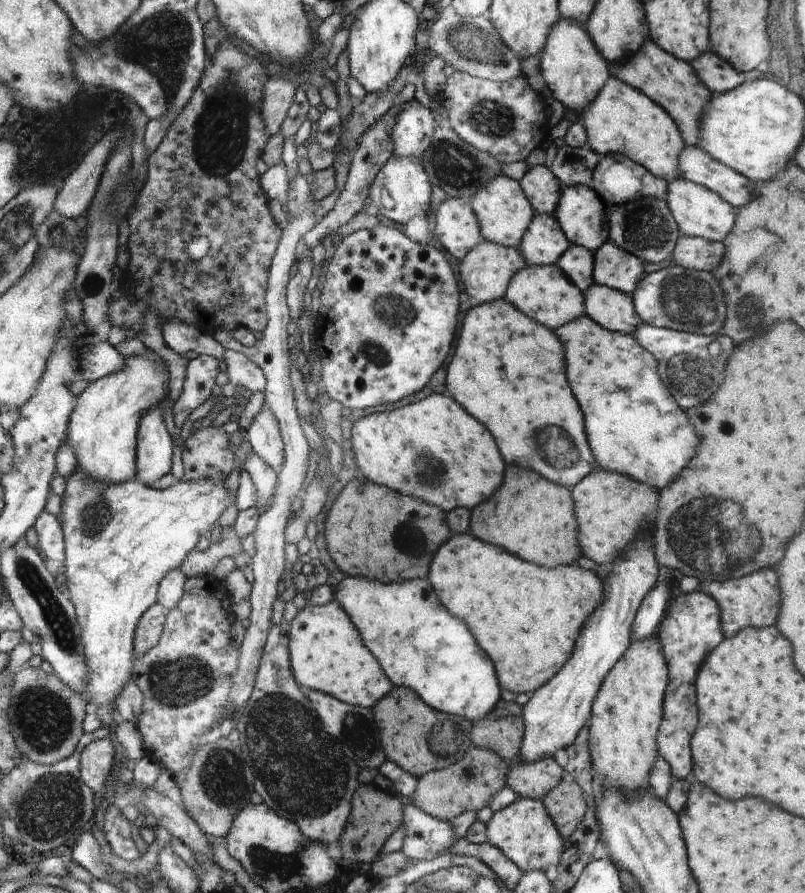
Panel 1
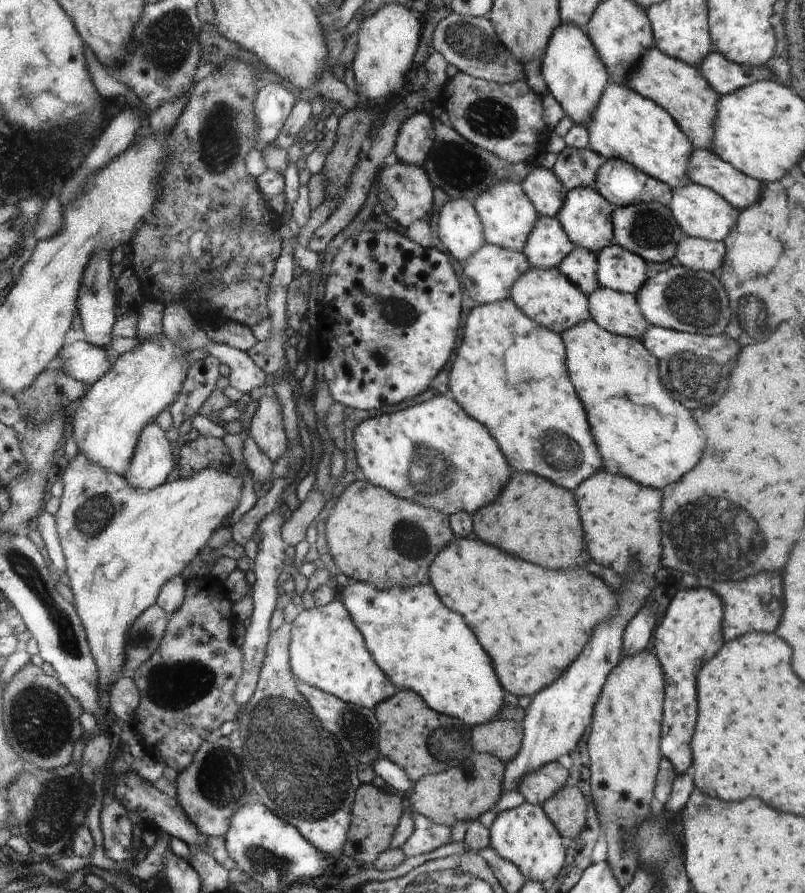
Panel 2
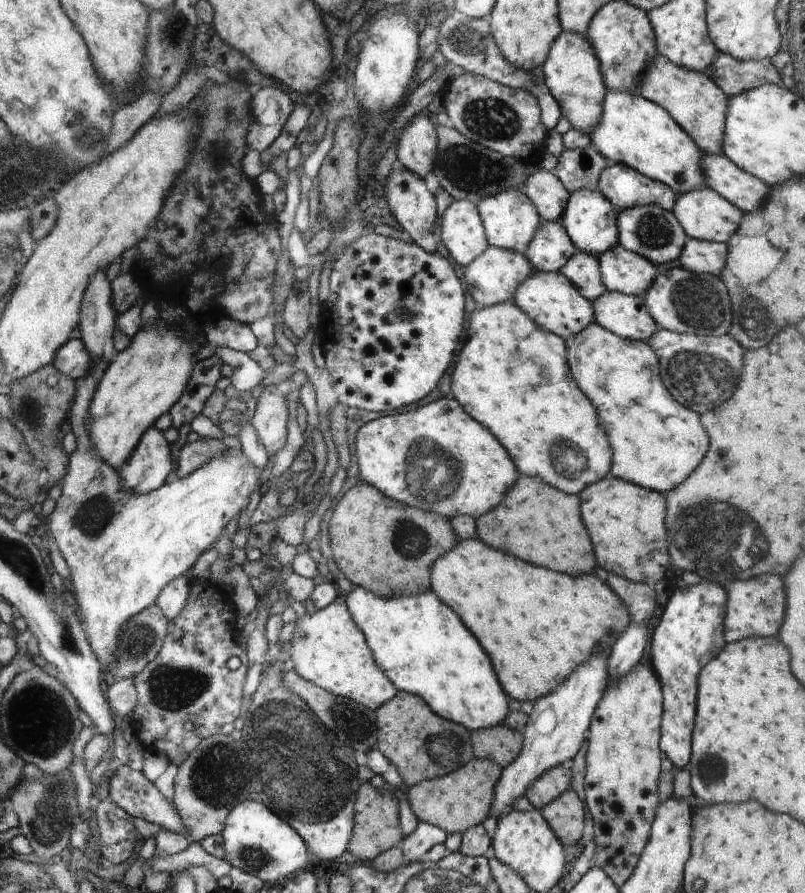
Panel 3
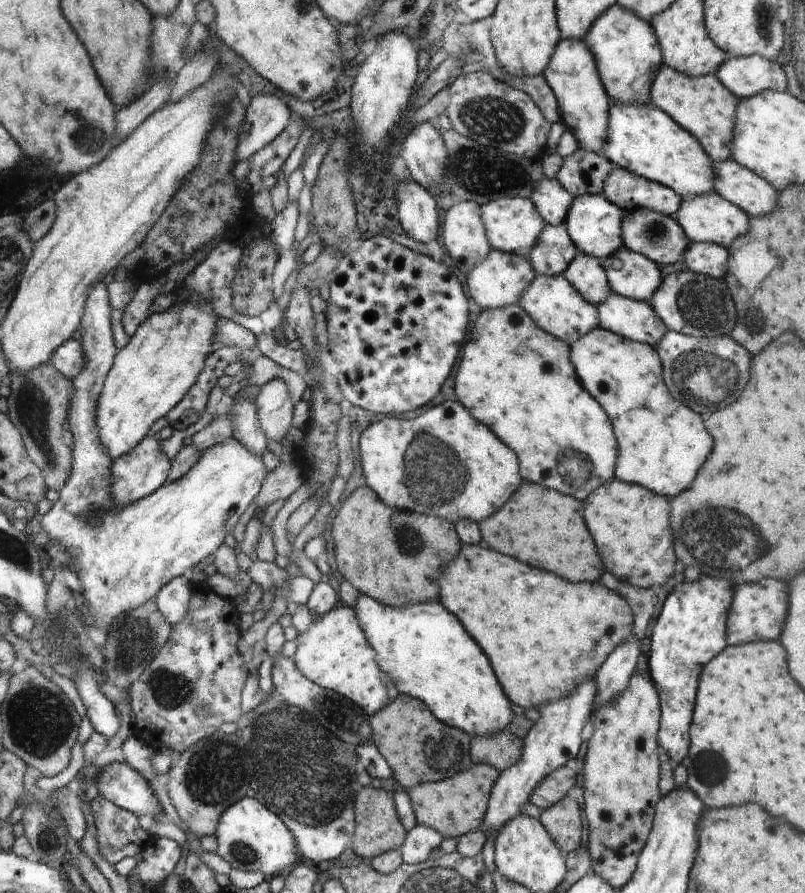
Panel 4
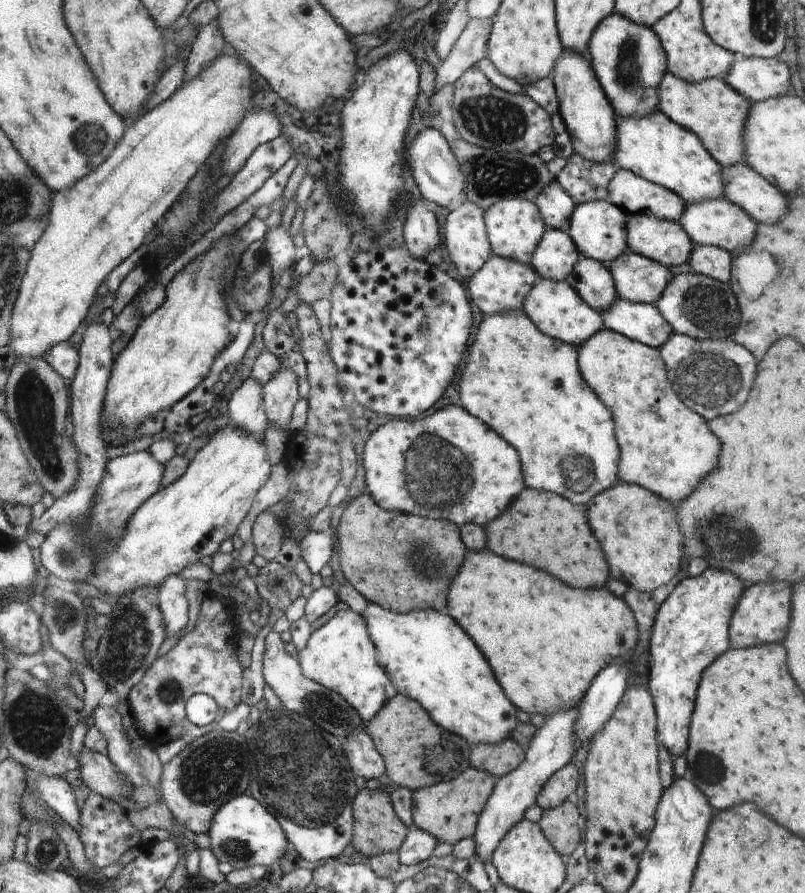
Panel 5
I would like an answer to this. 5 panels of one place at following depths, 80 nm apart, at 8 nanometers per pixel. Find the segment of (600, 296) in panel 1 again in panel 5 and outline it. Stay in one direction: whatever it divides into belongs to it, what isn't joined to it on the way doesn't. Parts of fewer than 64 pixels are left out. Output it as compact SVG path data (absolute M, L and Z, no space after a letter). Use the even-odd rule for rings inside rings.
M617 298L607 311L600 312L604 328L659 349L672 338L674 328L654 304L633 303Z

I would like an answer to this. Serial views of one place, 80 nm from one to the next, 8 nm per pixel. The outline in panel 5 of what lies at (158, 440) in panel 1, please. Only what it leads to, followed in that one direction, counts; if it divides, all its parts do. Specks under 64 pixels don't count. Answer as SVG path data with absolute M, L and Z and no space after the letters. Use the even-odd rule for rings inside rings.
M149 450L130 453L107 462L99 488L95 490L95 501L89 512L89 519L82 524L76 521L64 521L51 533L41 547L41 558L50 574L63 579L71 588L80 582L91 582L97 572L101 555L107 552L109 545L116 545L127 530L127 523L140 510L148 498L162 488L164 465L151 456Z

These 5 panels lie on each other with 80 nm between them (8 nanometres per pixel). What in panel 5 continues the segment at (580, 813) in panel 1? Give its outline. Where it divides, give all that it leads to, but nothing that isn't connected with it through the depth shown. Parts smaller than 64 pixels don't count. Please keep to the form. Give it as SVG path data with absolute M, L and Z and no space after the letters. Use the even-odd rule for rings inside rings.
M567 802L566 805L545 810L537 823L560 855L570 856L574 852L582 836L580 828L576 826L578 810L574 804Z

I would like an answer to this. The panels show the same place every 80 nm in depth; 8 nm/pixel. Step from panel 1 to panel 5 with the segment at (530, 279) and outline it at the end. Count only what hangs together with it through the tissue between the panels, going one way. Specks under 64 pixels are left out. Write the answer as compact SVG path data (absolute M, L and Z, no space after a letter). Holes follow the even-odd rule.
M540 277L540 282L532 288L522 310L544 334L577 348L604 328L602 314L588 306L587 301L566 281Z

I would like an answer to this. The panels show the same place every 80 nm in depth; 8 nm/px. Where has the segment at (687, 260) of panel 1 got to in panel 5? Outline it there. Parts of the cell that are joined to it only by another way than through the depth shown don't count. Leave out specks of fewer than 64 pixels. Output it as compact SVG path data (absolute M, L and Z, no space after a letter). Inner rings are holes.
M694 245L688 261L694 272L728 283L732 277L733 254L712 245Z

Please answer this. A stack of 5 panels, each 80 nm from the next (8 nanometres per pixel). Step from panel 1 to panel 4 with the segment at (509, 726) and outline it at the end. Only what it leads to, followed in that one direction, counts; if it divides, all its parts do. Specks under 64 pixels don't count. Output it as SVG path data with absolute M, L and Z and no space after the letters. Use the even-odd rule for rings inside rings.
M510 731L486 737L474 736L471 741L472 762L488 764L500 773L520 761L520 756L523 756L522 740Z

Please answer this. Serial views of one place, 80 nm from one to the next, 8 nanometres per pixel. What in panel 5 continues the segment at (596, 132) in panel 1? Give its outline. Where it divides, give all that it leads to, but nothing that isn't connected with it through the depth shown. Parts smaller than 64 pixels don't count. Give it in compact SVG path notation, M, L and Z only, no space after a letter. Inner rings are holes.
M660 110L648 117L621 119L619 144L613 160L618 168L632 171L650 182L675 191L686 204L725 196L724 166L716 162L694 131L672 122Z

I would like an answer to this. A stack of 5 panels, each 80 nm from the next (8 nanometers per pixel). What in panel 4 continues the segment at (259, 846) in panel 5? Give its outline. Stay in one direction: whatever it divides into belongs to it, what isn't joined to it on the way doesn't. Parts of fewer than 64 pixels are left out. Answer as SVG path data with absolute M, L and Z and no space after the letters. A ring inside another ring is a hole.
M242 797L221 816L216 830L218 841L216 853L232 868L241 871L260 871L267 876L278 874L282 868L290 866L296 856L295 838L283 819L268 810L259 799Z

